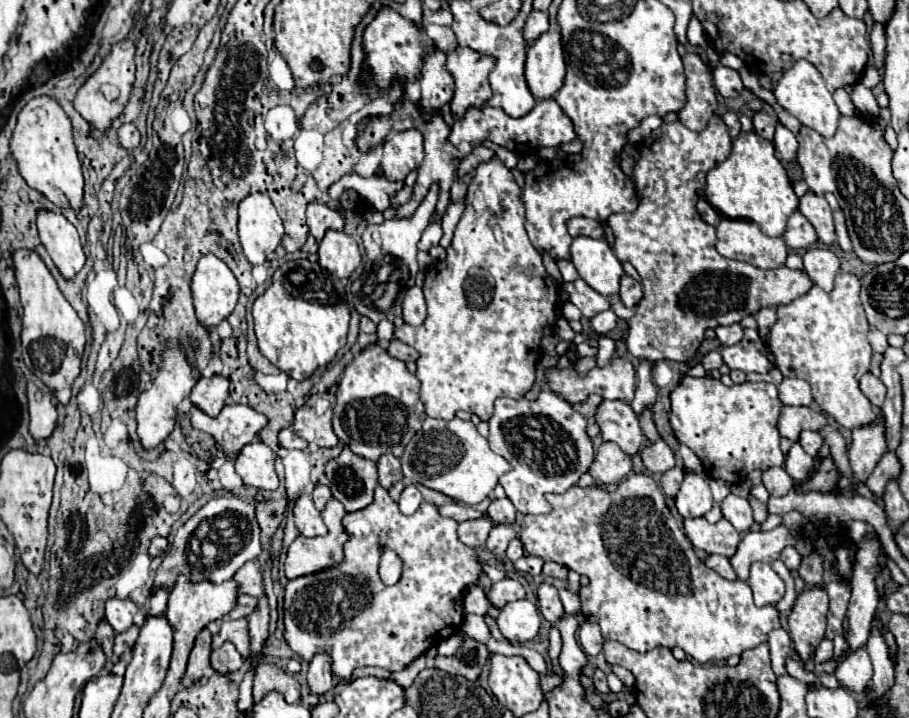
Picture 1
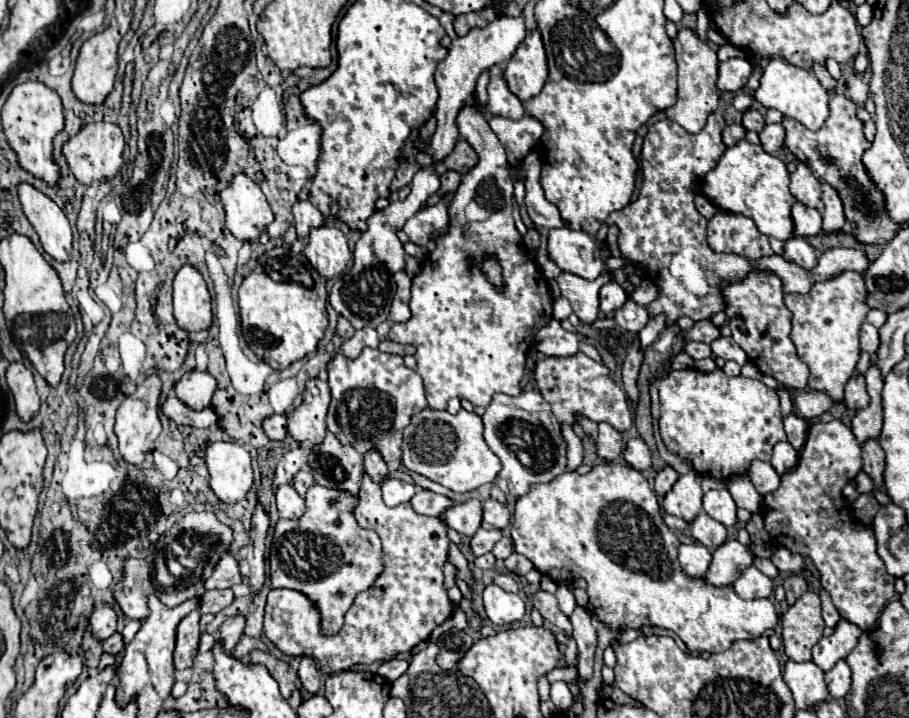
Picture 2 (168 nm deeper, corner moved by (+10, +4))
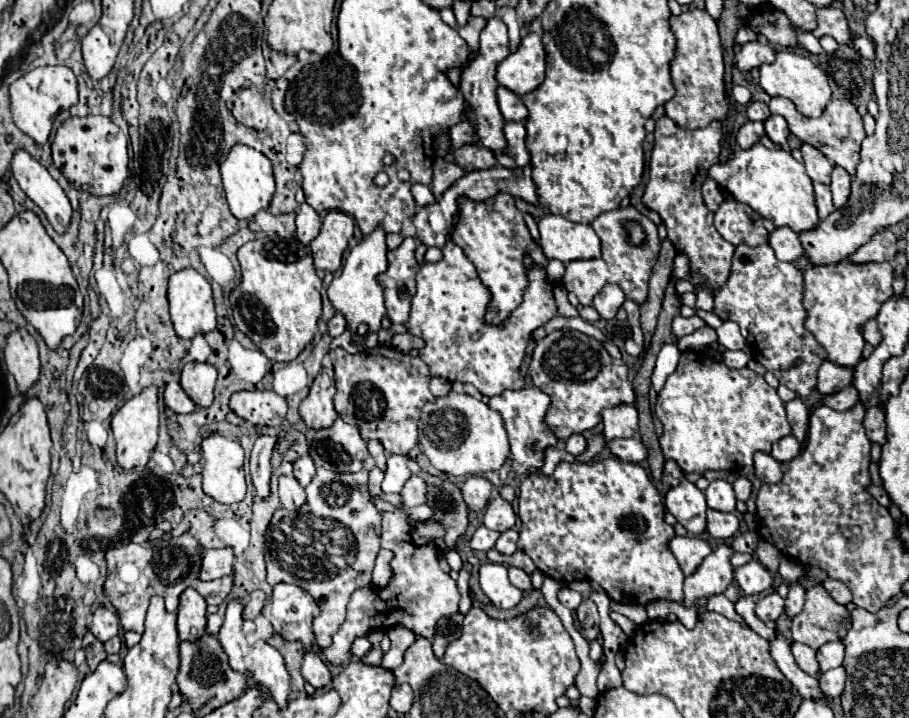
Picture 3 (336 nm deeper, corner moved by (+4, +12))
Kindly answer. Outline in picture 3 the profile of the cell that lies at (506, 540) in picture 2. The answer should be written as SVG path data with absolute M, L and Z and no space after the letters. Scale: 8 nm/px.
M510 528L510 530L500 534L500 538L496 542L496 550L502 554L514 554L516 552L516 540L518 540L518 532L514 528Z

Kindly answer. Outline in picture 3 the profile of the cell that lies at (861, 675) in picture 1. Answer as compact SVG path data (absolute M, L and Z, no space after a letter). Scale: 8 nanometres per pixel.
M842 666L834 668L834 670L828 670L820 676L820 684L822 684L822 690L830 696L830 700L838 698L842 692L844 692L844 684L846 684L846 670Z

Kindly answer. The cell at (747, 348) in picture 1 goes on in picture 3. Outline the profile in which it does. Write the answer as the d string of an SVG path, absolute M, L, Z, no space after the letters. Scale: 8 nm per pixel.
M724 322L720 328L716 328L716 334L718 334L718 342L728 348L728 350L748 350L748 344L744 340L744 336L740 334L740 328L738 324L734 322Z

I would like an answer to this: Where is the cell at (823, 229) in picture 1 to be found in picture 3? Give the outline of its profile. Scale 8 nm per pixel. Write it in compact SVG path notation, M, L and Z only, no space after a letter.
M802 144L802 158L804 158L804 166L806 166L806 174L812 178L812 182L820 182L820 184L830 184L830 174L832 174L832 164L830 160L826 160L826 156L822 156L816 148L812 148L810 144Z

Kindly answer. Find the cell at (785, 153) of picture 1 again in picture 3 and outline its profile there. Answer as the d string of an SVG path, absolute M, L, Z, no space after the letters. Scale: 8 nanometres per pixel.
M770 116L766 122L766 134L768 138L778 144L778 146L786 146L786 138L788 138L788 122L782 116Z

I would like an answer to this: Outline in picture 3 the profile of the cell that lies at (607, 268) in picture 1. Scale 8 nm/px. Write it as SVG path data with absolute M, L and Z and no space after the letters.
M546 214L538 228L540 246L548 260L568 264L572 260L600 258L600 238L590 224L574 224L562 216Z

